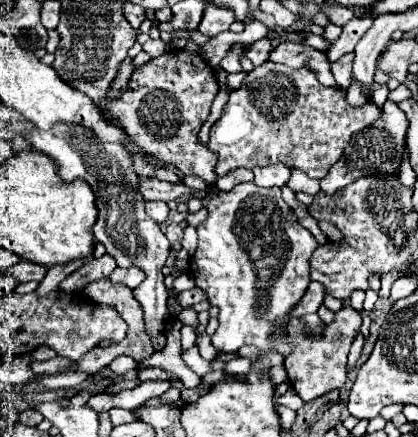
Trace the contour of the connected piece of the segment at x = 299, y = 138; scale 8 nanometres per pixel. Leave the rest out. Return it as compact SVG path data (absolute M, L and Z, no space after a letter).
M265 62L263 66L255 68L245 76L241 88L229 94L229 100L223 108L223 116L211 128L207 148L217 154L217 164L215 164L217 176L225 176L229 170L235 168L253 170L255 166L269 166L283 162L289 168L299 168L307 176L321 180L321 176L329 172L329 164L335 164L341 158L341 152L345 144L349 144L351 136L357 130L369 126L373 120L377 120L379 114L381 108L375 106L373 102L367 102L361 108L349 106L345 102L345 90L325 88L307 68L295 70L289 66Z

